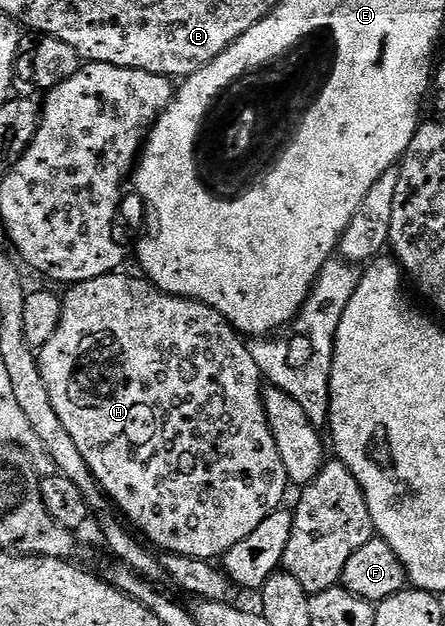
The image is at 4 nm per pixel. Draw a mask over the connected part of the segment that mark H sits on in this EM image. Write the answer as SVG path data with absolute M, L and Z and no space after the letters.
M124 274L94 277L90 281L71 284L65 290L68 292L63 292L62 321L58 321L54 337L50 337L50 341L46 341L46 345L38 351L42 381L46 381L54 413L58 413L62 426L70 433L74 445L78 445L90 473L94 473L94 477L100 482L100 488L114 504L115 510L153 548L161 547L161 552L171 555L216 561L230 549L234 549L238 541L250 537L250 533L254 533L254 529L258 529L258 525L262 525L262 521L266 521L270 513L281 510L283 503L280 502L290 490L286 465L282 465L282 457L278 454L278 445L274 445L274 433L270 433L266 417L262 376L258 365L254 365L252 348L245 336L232 327L230 321L226 321L226 317L218 313L218 309L210 309L210 305L202 305L197 299L167 295L143 277L135 279L132 275Z

